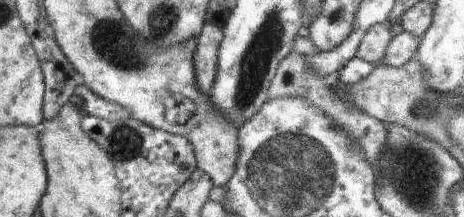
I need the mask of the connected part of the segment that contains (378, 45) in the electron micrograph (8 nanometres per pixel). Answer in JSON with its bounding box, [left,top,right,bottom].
[355,24,394,68]

